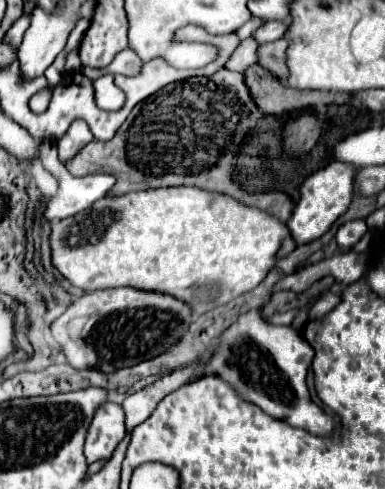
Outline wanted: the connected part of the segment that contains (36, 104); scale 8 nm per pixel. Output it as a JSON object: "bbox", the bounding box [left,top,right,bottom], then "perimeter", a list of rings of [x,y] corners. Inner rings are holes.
{"bbox":[29,89,51,113],"perimeter":[[[45,89],[32,96],[29,102],[32,111],[40,113],[46,110],[50,102],[51,93],[50,89]]]}

